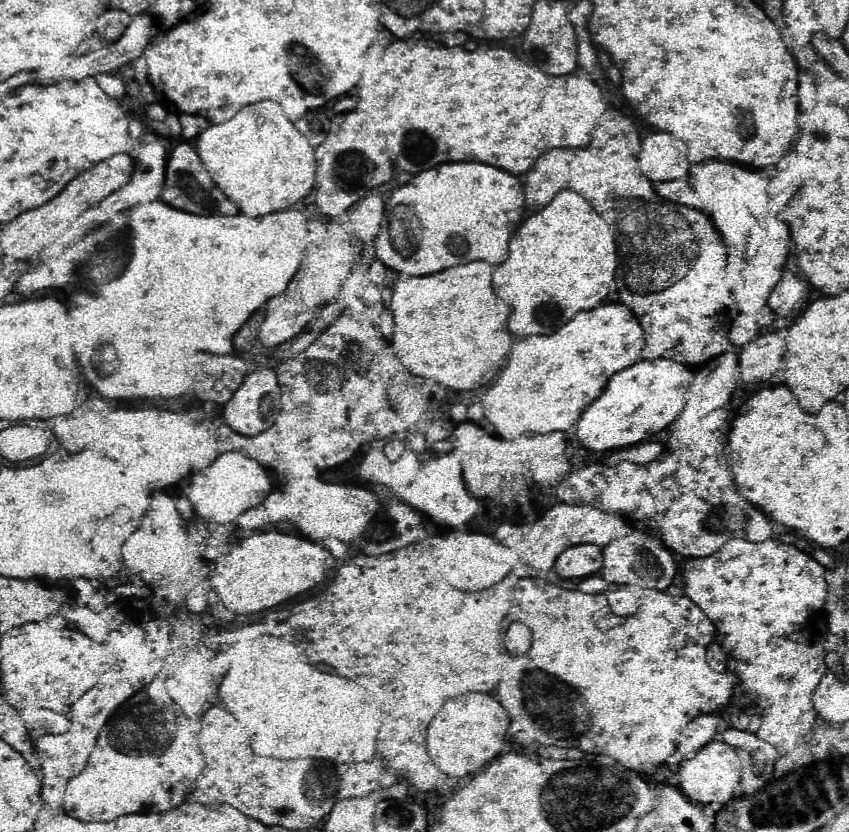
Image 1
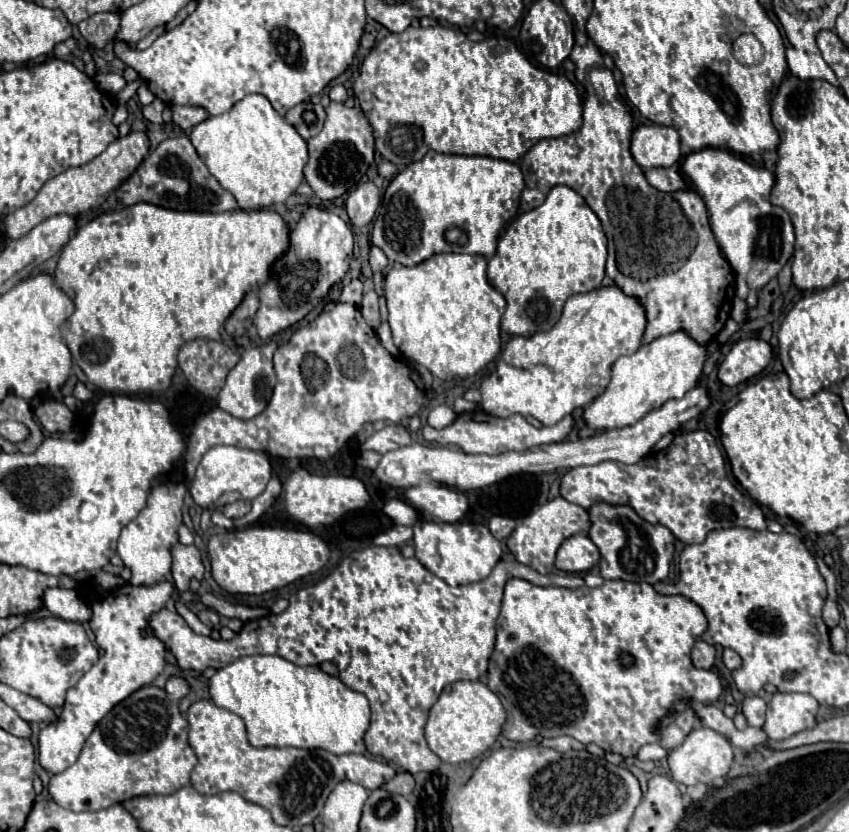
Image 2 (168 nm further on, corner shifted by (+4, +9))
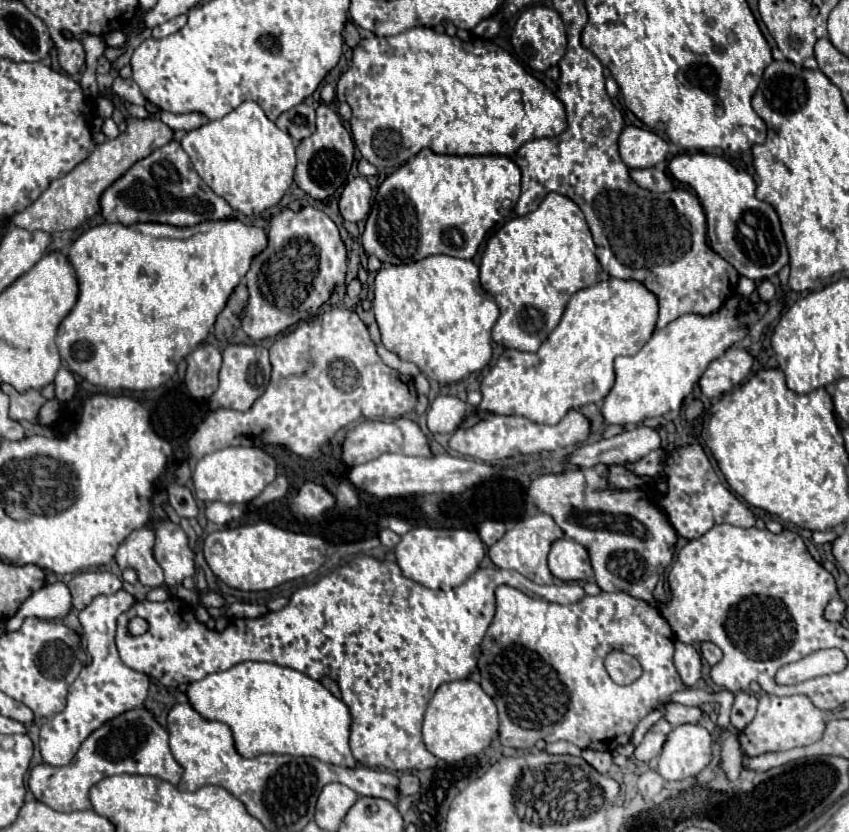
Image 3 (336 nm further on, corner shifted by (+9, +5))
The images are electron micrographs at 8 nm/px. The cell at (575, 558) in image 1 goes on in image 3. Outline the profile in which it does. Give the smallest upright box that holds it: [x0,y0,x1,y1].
[548,538,592,582]

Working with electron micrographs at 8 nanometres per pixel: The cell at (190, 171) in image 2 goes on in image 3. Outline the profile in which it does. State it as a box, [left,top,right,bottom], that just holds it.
[100,140,232,226]

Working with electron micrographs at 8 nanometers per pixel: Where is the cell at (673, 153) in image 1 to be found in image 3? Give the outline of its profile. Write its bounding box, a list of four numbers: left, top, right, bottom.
[618,126,668,168]

